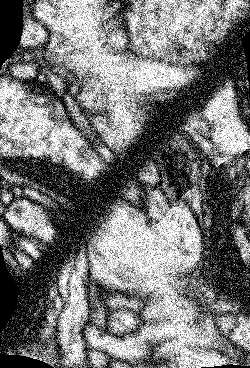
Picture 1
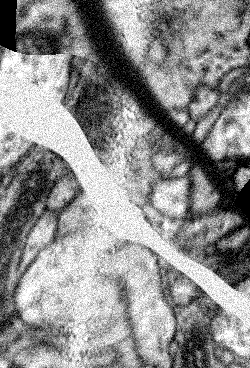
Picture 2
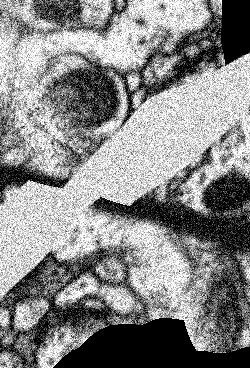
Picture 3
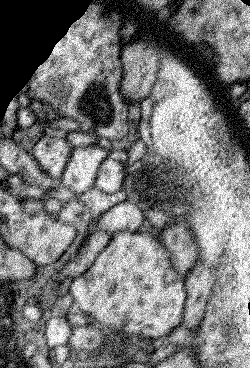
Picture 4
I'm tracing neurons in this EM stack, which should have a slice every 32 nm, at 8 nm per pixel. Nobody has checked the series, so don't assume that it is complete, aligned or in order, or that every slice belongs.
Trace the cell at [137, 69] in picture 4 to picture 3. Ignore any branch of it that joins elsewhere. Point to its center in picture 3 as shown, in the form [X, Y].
[161, 68]

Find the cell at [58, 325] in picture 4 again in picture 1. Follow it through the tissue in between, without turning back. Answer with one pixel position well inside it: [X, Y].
[121, 323]

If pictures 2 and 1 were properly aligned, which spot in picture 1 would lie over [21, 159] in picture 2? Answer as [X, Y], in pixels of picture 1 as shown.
[190, 141]

